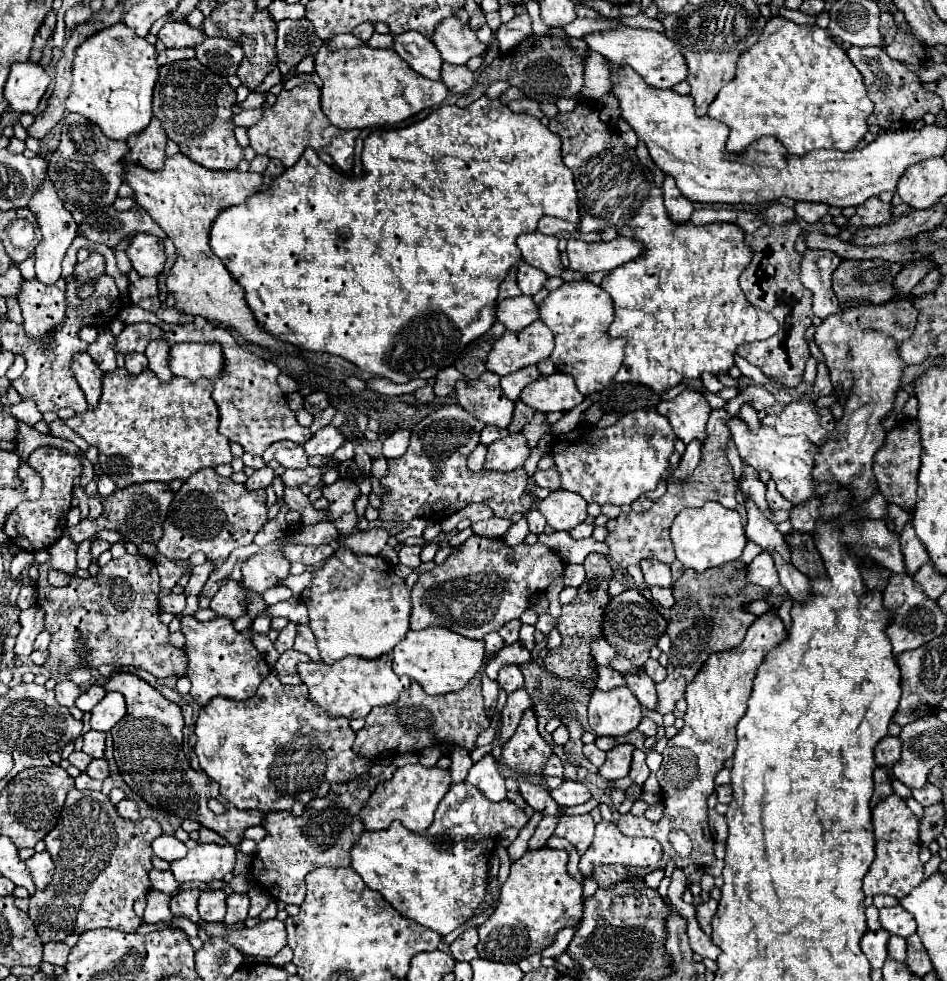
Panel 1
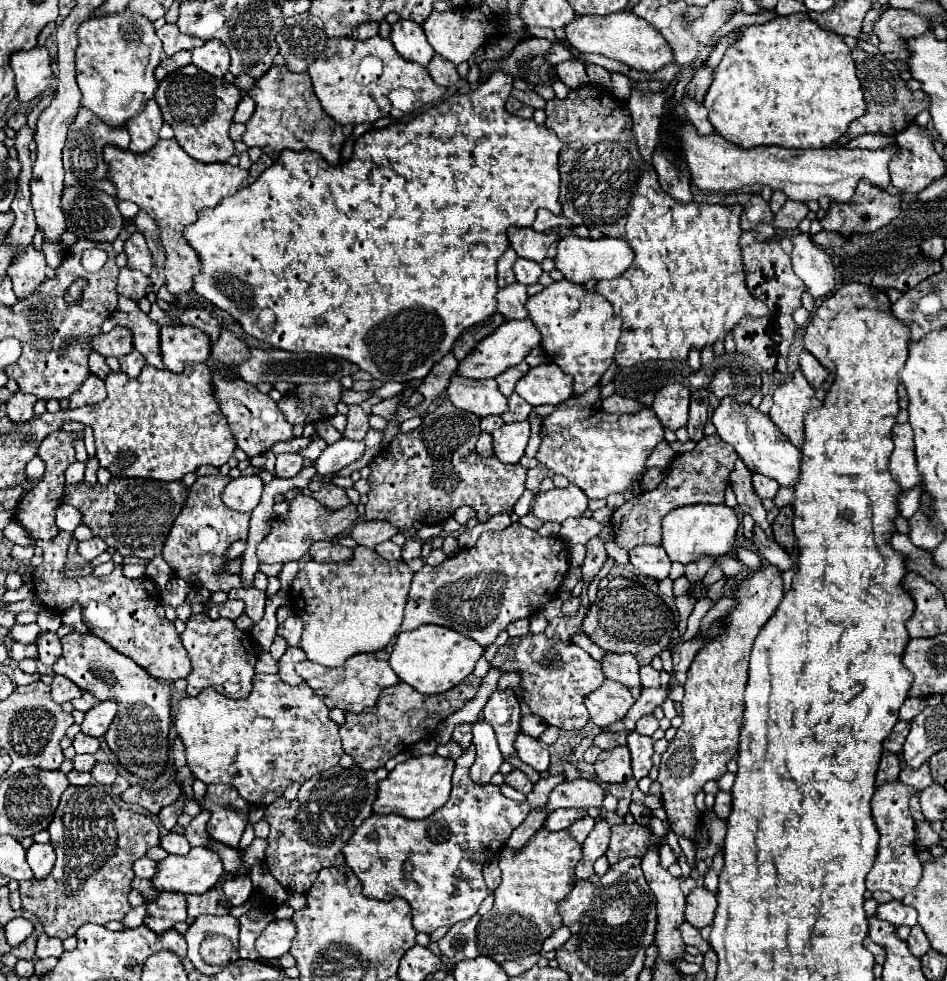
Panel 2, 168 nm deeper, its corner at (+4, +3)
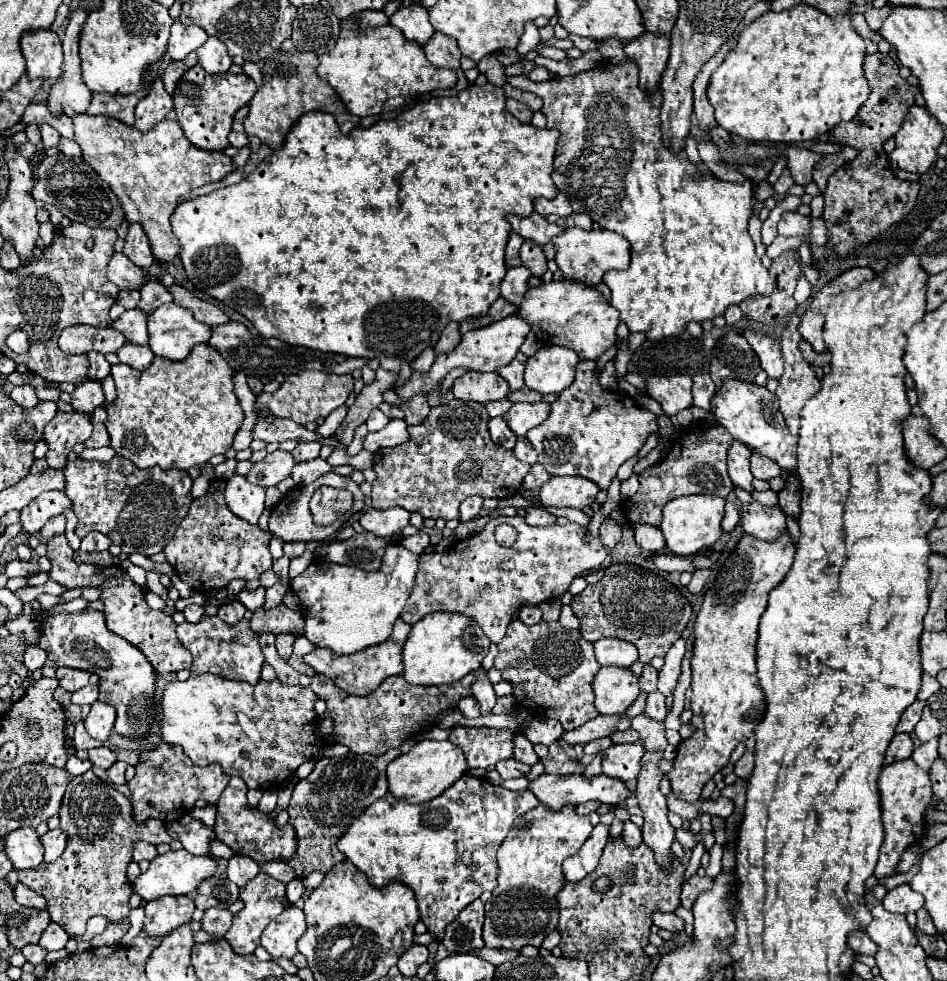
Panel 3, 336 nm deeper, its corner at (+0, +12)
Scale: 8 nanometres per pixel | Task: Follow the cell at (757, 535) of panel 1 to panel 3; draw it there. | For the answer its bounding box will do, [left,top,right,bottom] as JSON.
[727,442,755,494]

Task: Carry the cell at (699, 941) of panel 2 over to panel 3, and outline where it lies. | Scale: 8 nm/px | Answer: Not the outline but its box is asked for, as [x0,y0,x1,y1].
[653,914,685,932]

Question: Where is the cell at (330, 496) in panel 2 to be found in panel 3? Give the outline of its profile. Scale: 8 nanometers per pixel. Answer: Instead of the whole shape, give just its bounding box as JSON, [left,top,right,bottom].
[311,486,353,526]

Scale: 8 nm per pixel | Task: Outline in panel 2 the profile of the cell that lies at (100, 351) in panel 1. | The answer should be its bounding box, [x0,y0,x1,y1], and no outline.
[89,351,111,379]

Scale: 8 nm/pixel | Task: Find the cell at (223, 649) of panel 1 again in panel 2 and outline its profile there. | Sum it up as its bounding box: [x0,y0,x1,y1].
[181,615,257,699]

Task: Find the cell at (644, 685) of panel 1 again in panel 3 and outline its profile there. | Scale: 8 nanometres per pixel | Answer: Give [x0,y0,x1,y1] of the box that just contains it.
[595,638,639,668]

